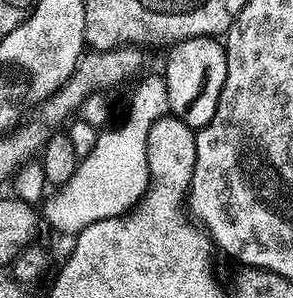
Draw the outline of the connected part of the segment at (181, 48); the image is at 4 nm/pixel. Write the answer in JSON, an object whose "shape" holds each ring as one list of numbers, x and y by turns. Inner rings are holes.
{"shape":[[217,36,189,37,169,46,167,53,170,54,166,57,164,76,170,113,190,129,203,129,216,113,216,103,228,73,225,44]]}

